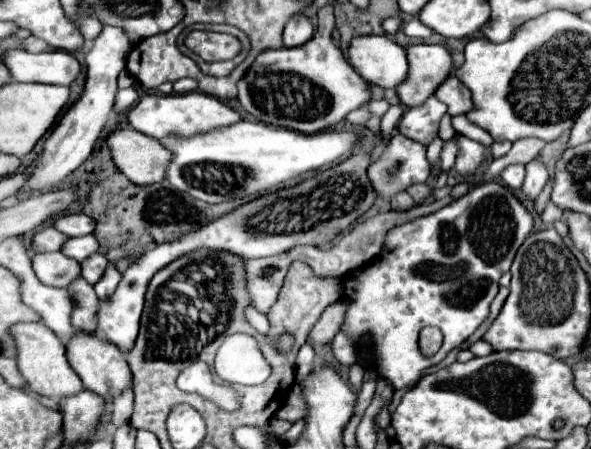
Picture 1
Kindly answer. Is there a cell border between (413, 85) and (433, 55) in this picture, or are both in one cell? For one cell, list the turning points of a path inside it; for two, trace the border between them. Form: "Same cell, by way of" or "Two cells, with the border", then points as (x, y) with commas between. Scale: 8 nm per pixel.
Same cell, by way of (423, 70)

